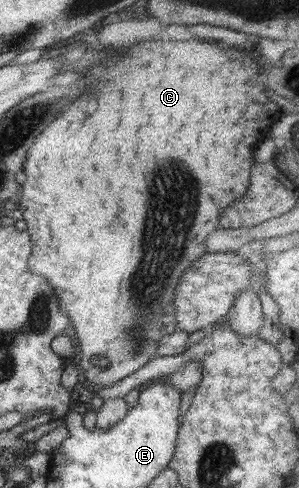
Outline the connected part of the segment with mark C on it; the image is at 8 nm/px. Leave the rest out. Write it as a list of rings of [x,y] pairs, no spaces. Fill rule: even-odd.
[[[196,38],[188,43],[178,43],[170,49],[170,45],[162,39],[148,41],[146,45],[136,45],[140,51],[122,51],[120,61],[106,63],[106,65],[94,65],[92,71],[86,73],[88,79],[94,83],[84,89],[82,99],[78,97],[70,107],[66,107],[56,121],[52,121],[34,141],[34,145],[27,149],[24,173],[28,177],[28,185],[22,185],[20,194],[16,198],[17,207],[23,213],[27,230],[32,239],[32,253],[29,257],[28,270],[38,275],[44,275],[50,285],[54,287],[58,296],[58,306],[62,312],[68,314],[71,327],[68,330],[74,337],[78,348],[75,364],[80,368],[82,377],[95,389],[110,387],[124,379],[128,375],[144,367],[148,361],[157,357],[157,342],[166,334],[163,319],[175,311],[174,294],[180,282],[180,276],[188,270],[188,267],[202,258],[208,252],[206,238],[210,232],[220,227],[220,211],[232,206],[236,200],[240,200],[249,190],[251,185],[251,169],[253,166],[253,153],[260,142],[269,137],[271,126],[278,121],[282,113],[277,104],[272,102],[266,92],[266,82],[261,75],[262,66],[255,61],[255,52],[249,52],[245,48],[232,47],[224,51],[218,47],[224,45],[216,40],[204,40]],[[216,79],[214,87],[220,89],[220,97],[226,99],[226,103],[216,105],[198,105],[196,95],[200,89],[212,87],[212,81]]]

